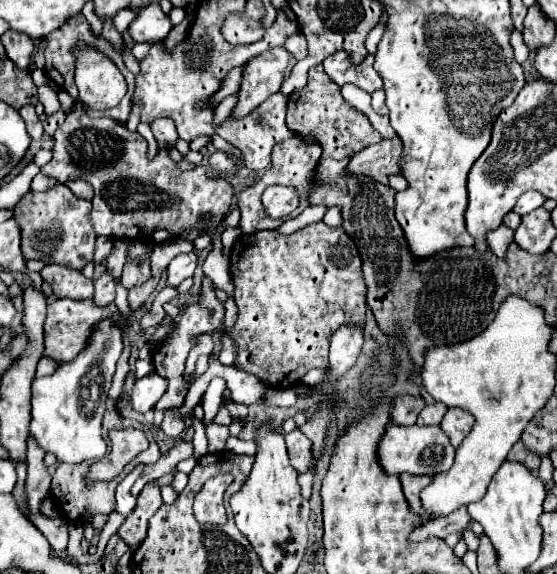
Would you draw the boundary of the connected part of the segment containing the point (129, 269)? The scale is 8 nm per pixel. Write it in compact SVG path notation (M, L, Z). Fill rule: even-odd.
M127 263L123 269L123 287L131 289L137 285L143 285L151 279L151 269L149 263Z

